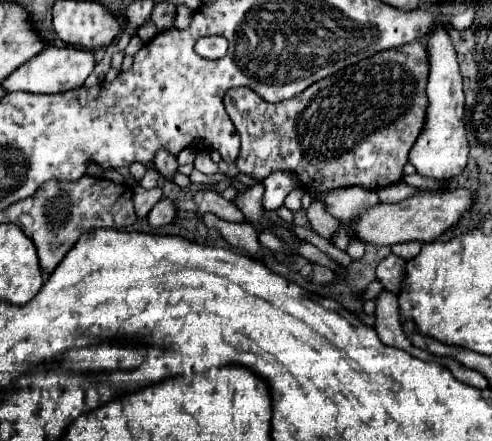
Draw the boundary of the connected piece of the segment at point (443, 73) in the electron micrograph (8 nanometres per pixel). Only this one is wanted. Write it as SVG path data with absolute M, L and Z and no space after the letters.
M443 26L435 28L423 40L427 44L429 66L431 66L429 84L427 84L429 108L427 108L423 132L419 134L417 142L413 144L409 152L409 162L417 168L417 174L421 176L451 180L465 170L467 158L469 158L469 142L467 142L465 122L463 122L465 96L463 96L463 86L461 86L461 74L459 74L459 64L457 64L451 38Z

